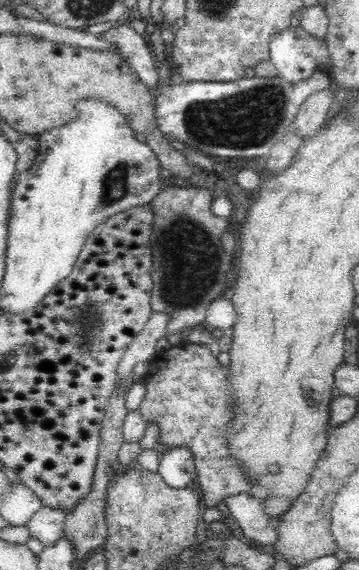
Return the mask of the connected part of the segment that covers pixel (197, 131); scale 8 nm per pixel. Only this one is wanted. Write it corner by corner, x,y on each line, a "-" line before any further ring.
118,25
101,33
118,49
145,85
156,105
154,129
174,137
188,147
220,157
260,157
266,155
288,131
292,130
298,110
314,93
327,89
332,80
329,71
314,73
306,81
292,85
278,77
252,77
230,83
186,82
170,85
158,77
158,64
146,46
142,34
128,25

